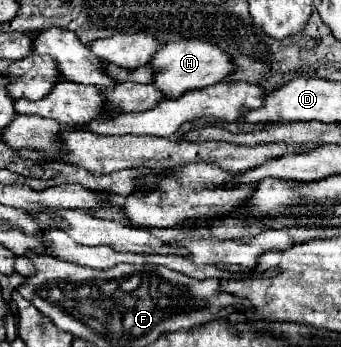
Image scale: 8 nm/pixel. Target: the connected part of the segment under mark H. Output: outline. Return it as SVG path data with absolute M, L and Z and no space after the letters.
M180 40L164 44L156 52L152 66L154 66L154 86L162 90L166 98L180 98L188 90L218 84L234 70L234 62L230 62L230 56L226 56L226 52L222 52L222 48L218 48L216 44L204 40Z

